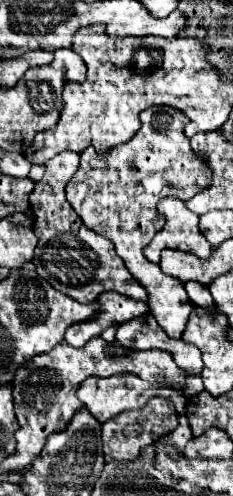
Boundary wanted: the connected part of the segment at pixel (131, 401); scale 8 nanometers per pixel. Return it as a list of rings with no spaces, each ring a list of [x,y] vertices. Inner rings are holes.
[[[121,373],[121,375],[111,375],[107,379],[97,379],[97,377],[89,377],[77,391],[77,397],[83,401],[83,405],[89,409],[89,413],[105,423],[109,421],[111,417],[115,417],[117,413],[123,413],[123,411],[129,411],[129,409],[141,409],[151,397],[165,397],[169,401],[175,403],[175,409],[179,415],[185,413],[185,405],[187,405],[187,397],[183,397],[181,391],[177,389],[171,389],[171,387],[161,387],[161,385],[149,385],[147,381],[141,381],[141,383],[135,383],[137,377],[131,375],[131,373]]]

